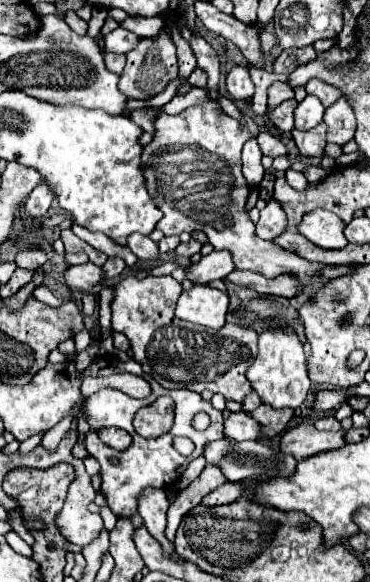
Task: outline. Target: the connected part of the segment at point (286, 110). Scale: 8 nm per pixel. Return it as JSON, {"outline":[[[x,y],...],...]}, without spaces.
{"outline":[[[288,100],[288,102],[282,102],[282,104],[278,104],[276,108],[272,108],[272,110],[268,110],[266,114],[268,114],[268,118],[270,118],[270,122],[278,128],[278,130],[282,130],[282,132],[292,132],[292,128],[294,128],[294,108],[296,108],[296,100]]]}

